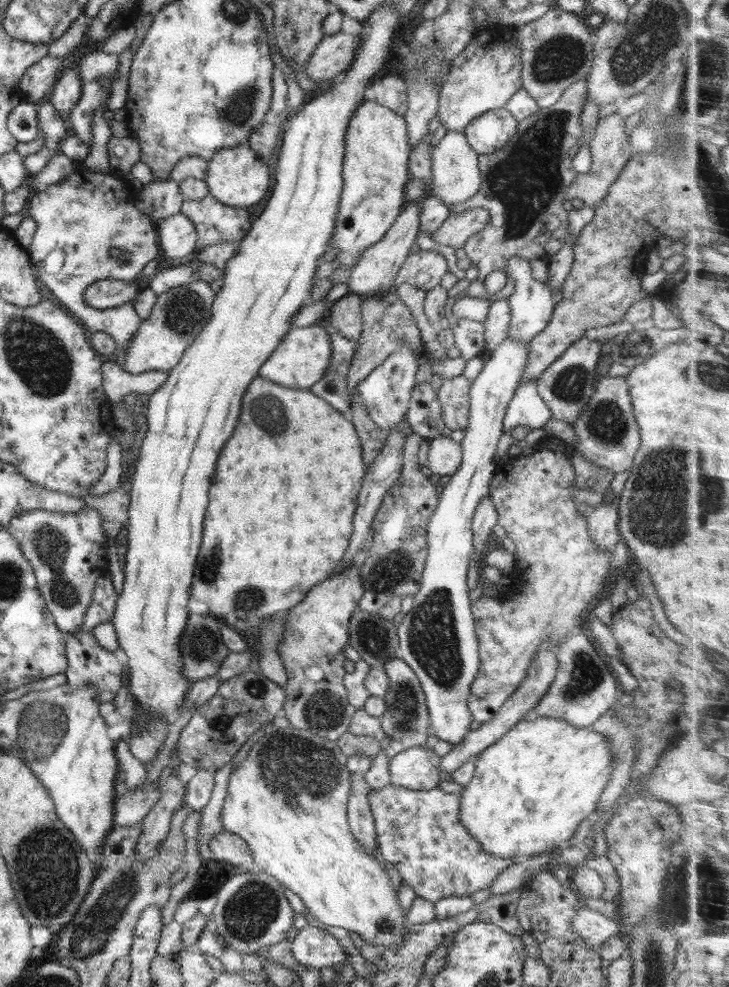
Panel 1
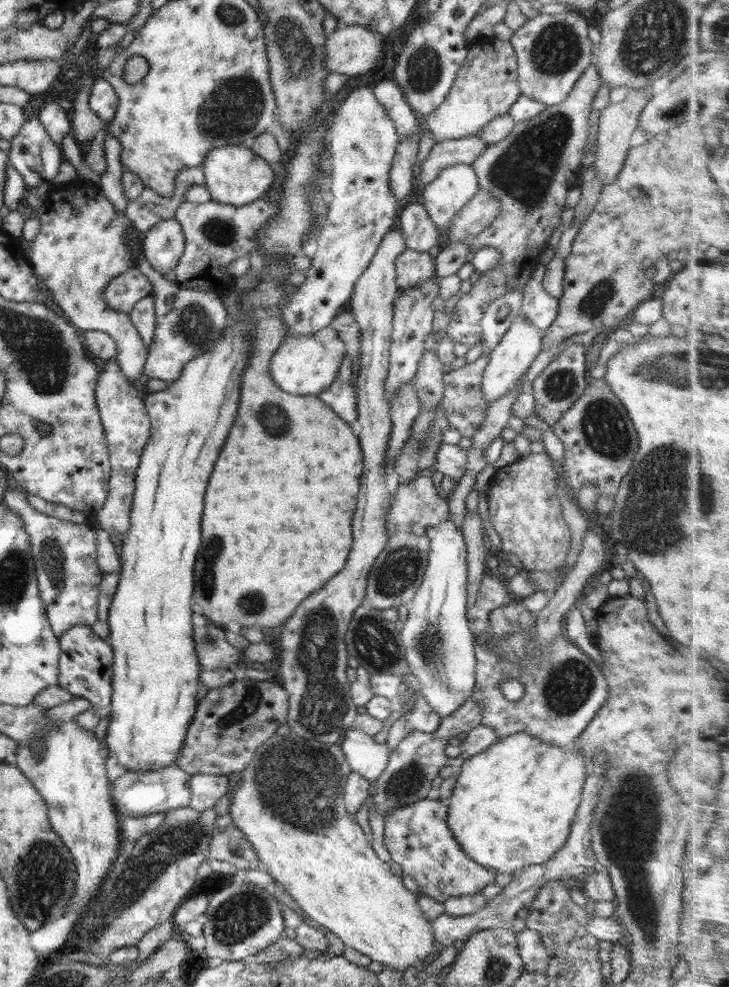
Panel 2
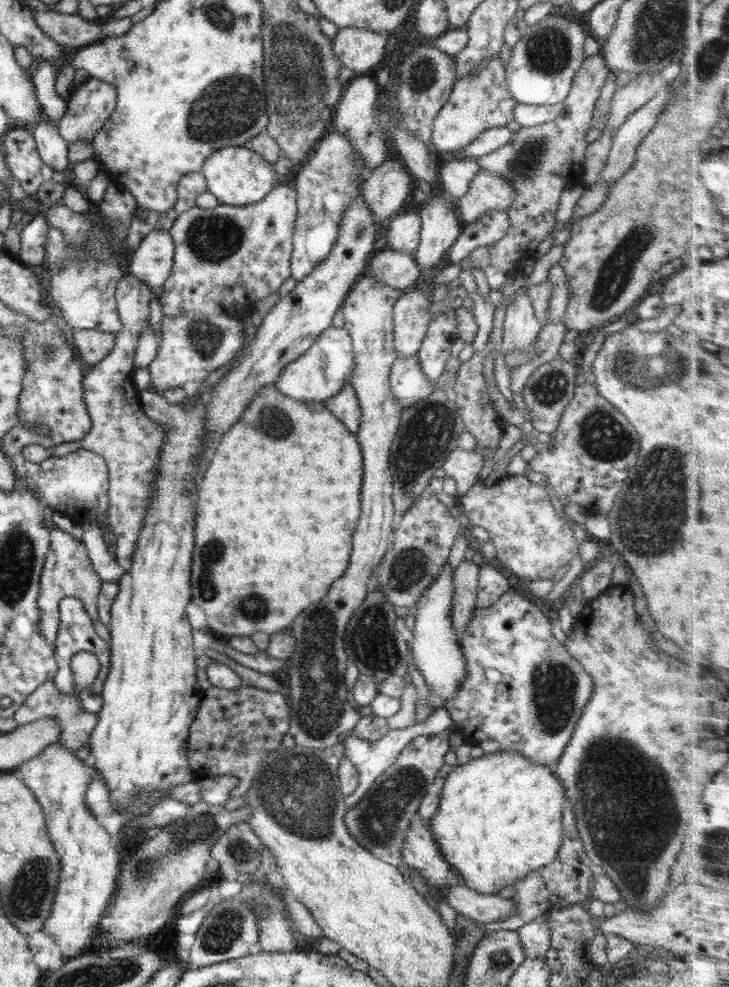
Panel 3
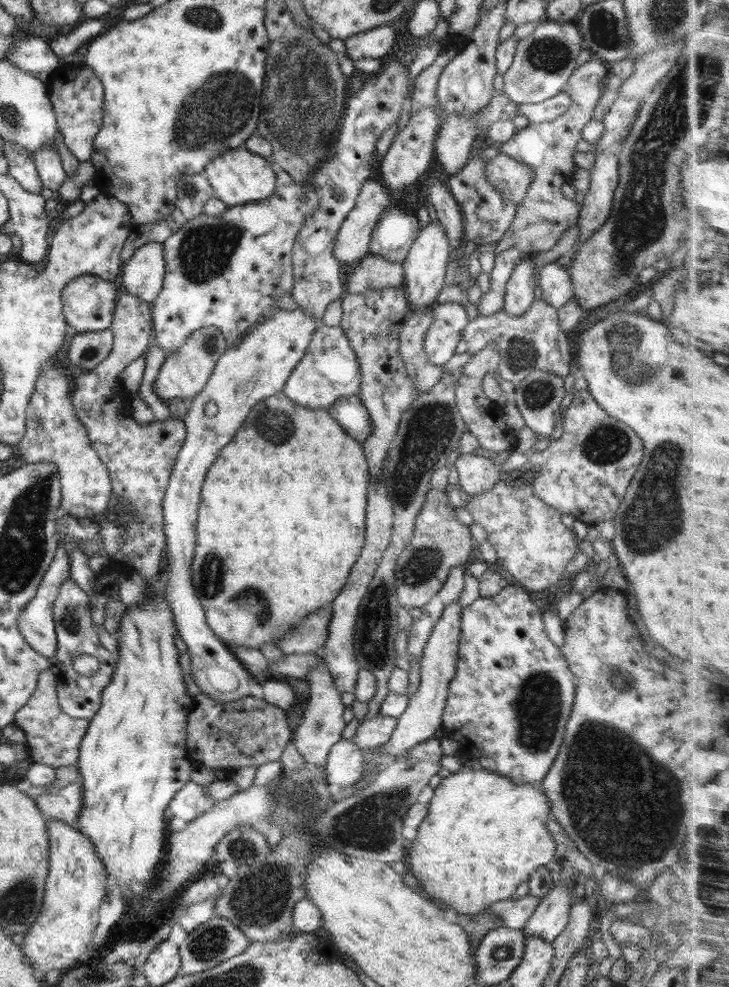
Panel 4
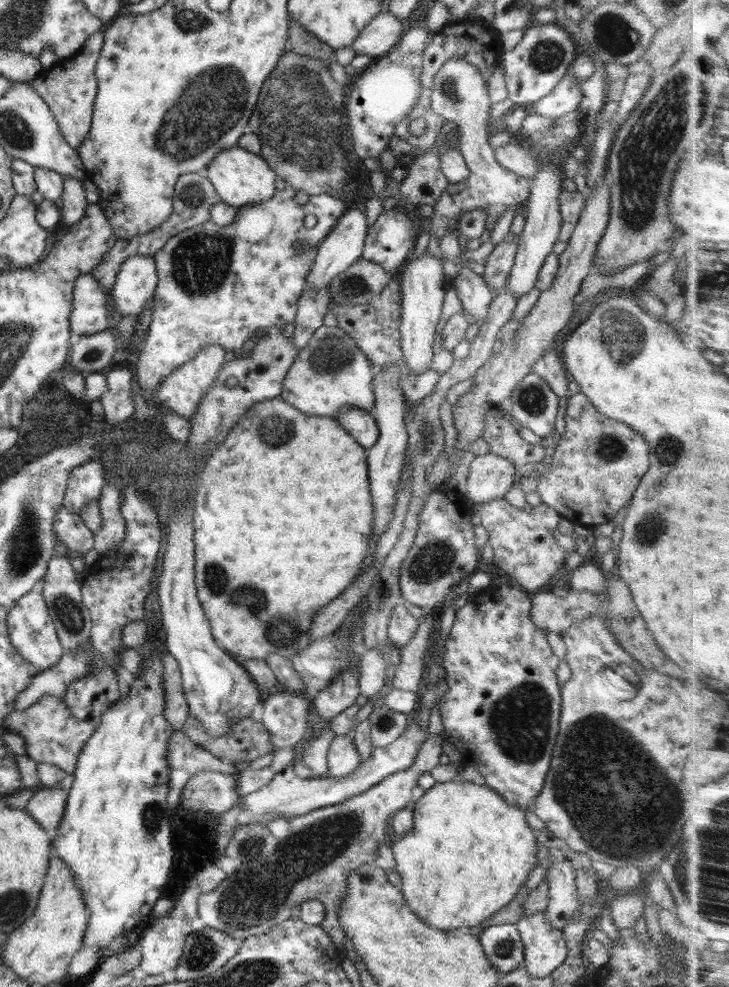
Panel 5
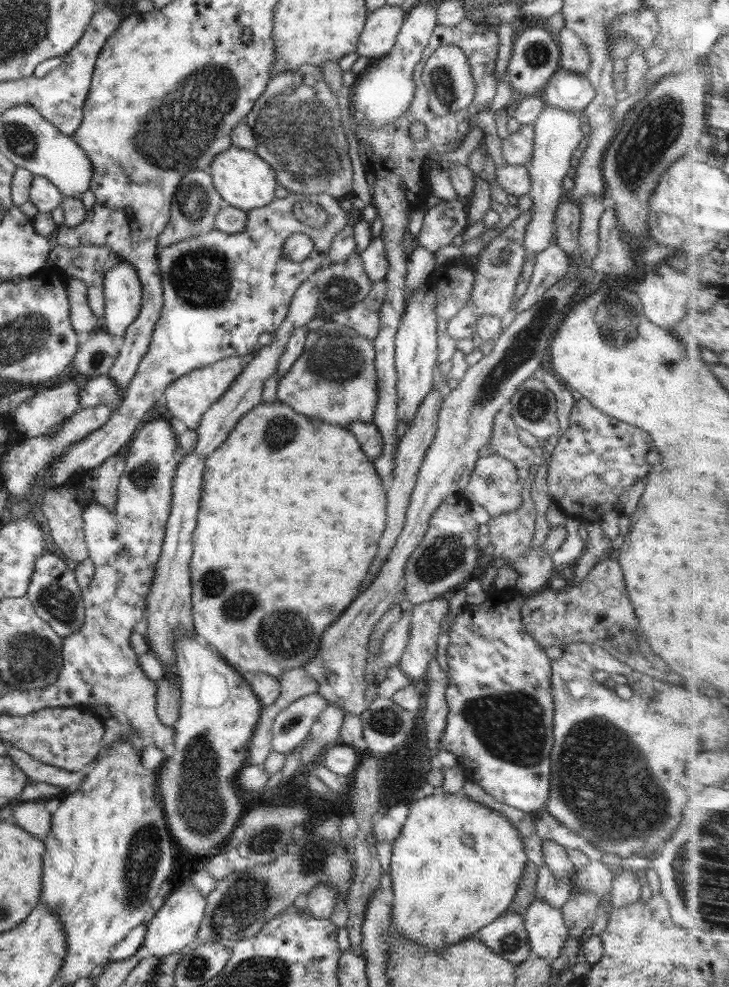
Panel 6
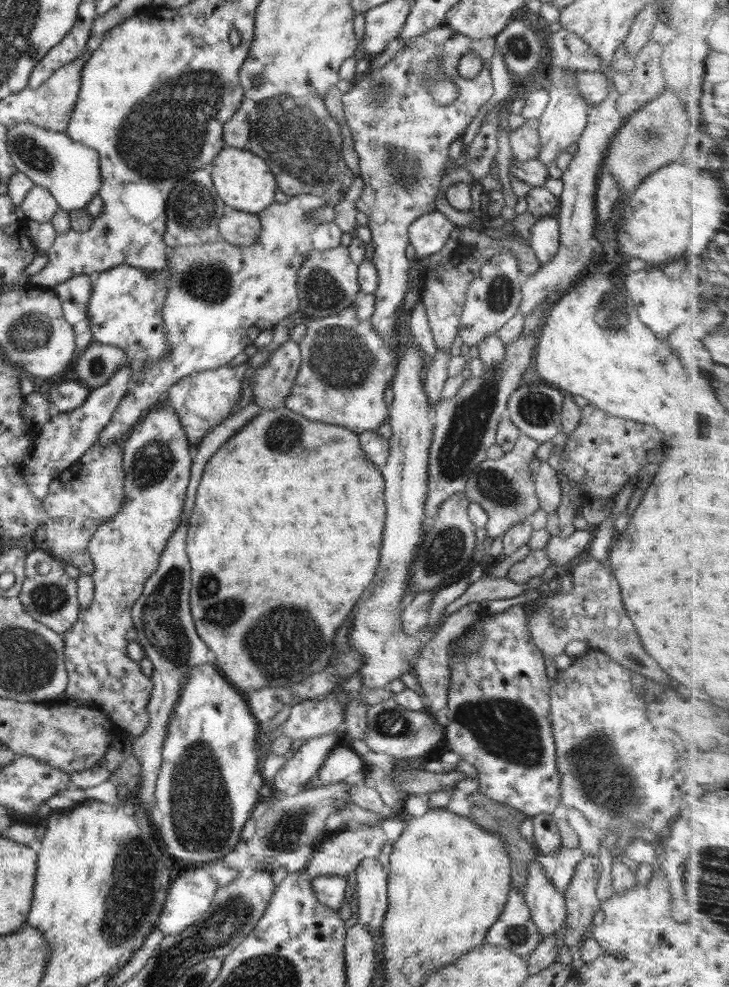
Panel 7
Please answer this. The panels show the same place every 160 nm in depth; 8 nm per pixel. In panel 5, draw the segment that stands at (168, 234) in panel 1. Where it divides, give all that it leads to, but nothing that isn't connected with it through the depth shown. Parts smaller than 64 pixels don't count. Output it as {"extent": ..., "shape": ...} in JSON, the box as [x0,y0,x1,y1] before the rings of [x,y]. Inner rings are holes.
{"extent":[110,255,158,314],"shape":[[[152,255],[128,257],[121,264],[115,283],[110,289],[111,308],[120,310],[120,314],[139,314],[148,307],[156,294],[158,275]]]}

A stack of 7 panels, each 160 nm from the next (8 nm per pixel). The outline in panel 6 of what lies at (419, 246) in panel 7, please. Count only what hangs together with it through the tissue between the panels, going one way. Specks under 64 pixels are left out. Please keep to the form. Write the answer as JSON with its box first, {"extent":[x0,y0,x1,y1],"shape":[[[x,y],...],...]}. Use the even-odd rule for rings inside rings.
{"extent":[418,199,468,253],"shape":[[[457,199],[427,207],[418,245],[433,253],[451,245],[468,228],[467,206],[468,202]]]}

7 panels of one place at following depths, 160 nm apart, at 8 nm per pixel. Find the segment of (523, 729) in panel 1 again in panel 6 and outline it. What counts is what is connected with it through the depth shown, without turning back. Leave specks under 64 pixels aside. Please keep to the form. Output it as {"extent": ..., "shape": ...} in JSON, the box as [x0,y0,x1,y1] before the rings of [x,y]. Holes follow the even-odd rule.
{"extent":[389,791,528,950],"shape":[[[437,791],[430,796],[420,795],[418,799],[412,801],[409,805],[409,814],[406,822],[402,825],[400,834],[392,842],[392,856],[389,862],[389,873],[391,876],[393,890],[393,904],[391,908],[391,918],[397,932],[401,932],[407,940],[413,940],[420,946],[425,946],[428,950],[436,950],[444,946],[450,946],[460,941],[462,938],[474,936],[484,926],[492,923],[500,914],[507,910],[513,901],[514,895],[523,870],[528,863],[527,856],[522,842],[520,831],[505,816],[496,810],[490,809],[484,804],[472,800],[468,796],[452,795]]]}

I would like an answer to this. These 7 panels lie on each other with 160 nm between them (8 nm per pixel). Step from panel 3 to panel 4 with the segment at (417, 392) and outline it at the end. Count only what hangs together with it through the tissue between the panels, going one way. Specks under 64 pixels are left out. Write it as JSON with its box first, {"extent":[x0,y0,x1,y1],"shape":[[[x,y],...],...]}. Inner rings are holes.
{"extent":[399,312,443,394],"shape":[[[431,312],[409,314],[399,336],[400,356],[419,394],[428,392],[443,373],[443,366],[435,365],[425,351],[425,334],[432,323]]]}

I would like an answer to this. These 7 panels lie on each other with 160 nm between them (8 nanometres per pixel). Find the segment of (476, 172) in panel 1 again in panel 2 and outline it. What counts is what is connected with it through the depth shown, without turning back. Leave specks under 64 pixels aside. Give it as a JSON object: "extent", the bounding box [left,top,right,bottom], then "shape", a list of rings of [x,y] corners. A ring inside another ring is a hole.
{"extent":[416,163,479,233],"shape":[[[455,163],[444,168],[430,186],[416,194],[416,198],[434,225],[438,225],[438,231],[443,233],[448,231],[452,218],[479,189],[479,181],[472,165]]]}

